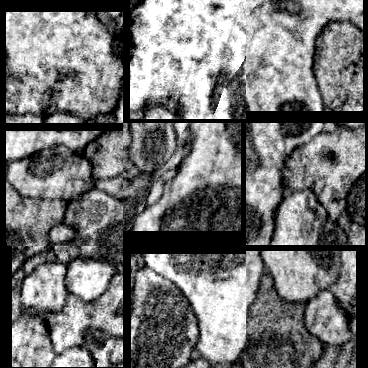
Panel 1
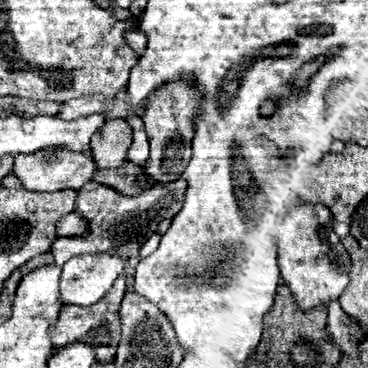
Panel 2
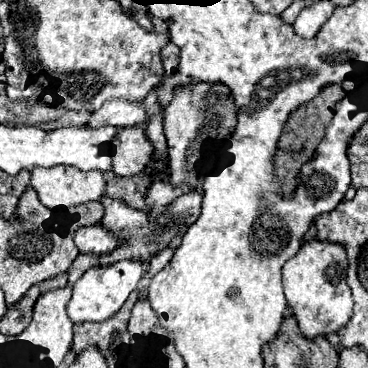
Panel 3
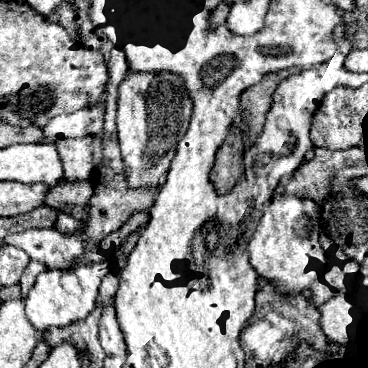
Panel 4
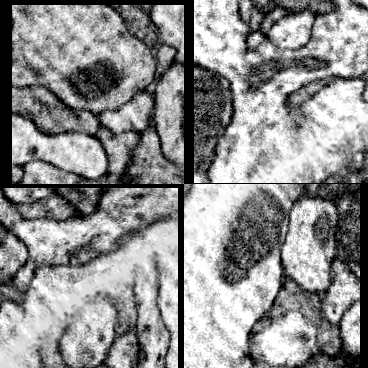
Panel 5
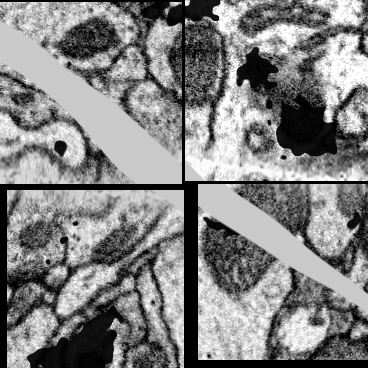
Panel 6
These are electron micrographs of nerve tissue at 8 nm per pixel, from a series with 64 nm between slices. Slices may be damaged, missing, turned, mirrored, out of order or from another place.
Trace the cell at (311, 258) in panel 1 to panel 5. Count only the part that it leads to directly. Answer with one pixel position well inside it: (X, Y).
(313, 228)

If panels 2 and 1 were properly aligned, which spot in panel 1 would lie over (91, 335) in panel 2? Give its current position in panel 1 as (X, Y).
(96, 333)

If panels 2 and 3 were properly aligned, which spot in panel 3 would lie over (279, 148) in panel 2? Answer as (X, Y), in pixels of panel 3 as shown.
(301, 174)

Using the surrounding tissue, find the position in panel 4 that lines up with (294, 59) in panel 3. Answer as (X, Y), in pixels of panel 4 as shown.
(234, 50)

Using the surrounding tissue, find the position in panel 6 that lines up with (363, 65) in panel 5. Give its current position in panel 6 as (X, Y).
(365, 14)

